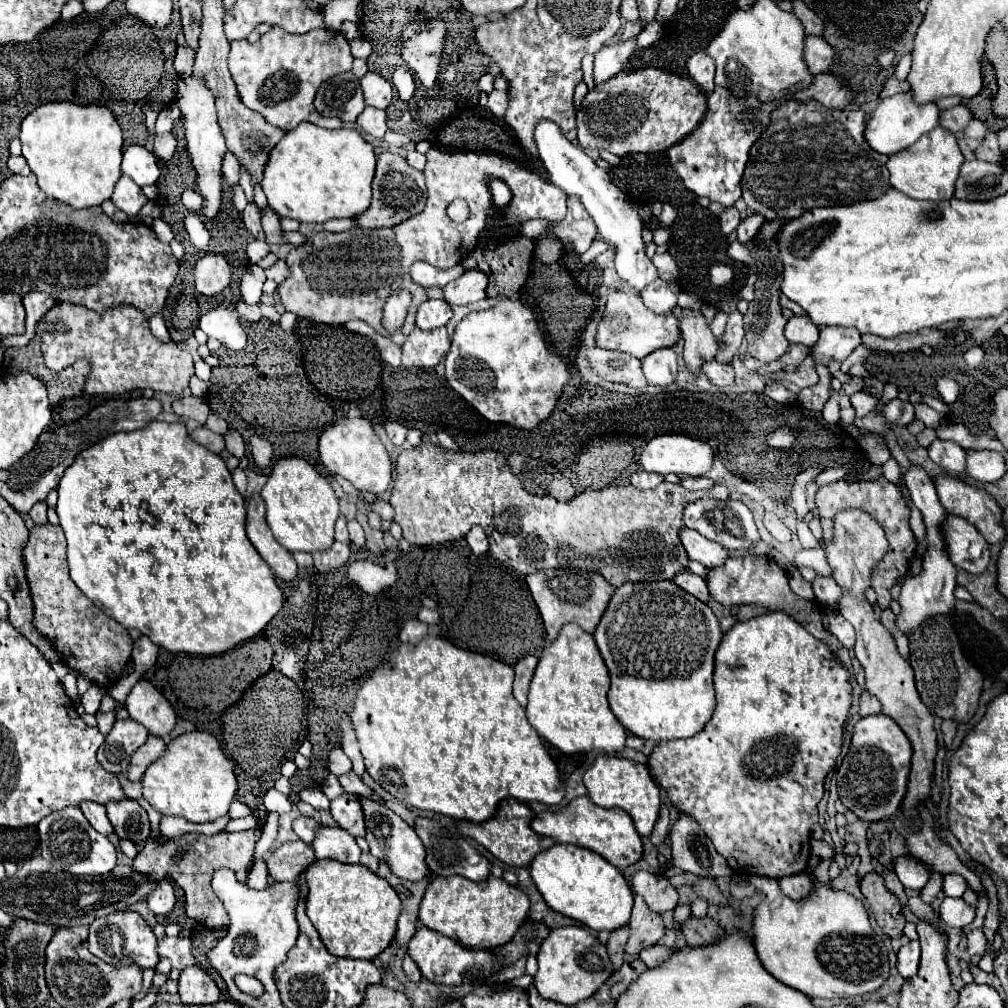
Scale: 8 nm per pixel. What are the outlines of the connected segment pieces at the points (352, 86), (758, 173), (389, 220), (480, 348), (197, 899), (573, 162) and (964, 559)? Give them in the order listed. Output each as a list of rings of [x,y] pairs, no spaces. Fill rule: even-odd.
[[[343,72],[325,80],[315,96],[315,108],[323,116],[337,116],[343,124],[355,124],[363,112],[363,90],[353,72]]]
[[[785,100],[769,116],[771,124],[751,146],[749,162],[741,180],[741,198],[751,208],[751,212],[763,214],[765,220],[779,220],[779,216],[783,216],[783,220],[793,220],[815,206],[837,206],[875,200],[891,188],[889,172],[885,166],[889,156],[871,150],[867,140],[863,138],[863,130],[867,124],[867,114],[863,110],[833,112],[823,104]]]
[[[383,152],[381,156],[377,156],[377,172],[373,178],[371,206],[367,208],[367,212],[361,212],[353,220],[361,228],[397,226],[407,218],[419,214],[425,208],[425,200],[427,200],[427,188],[425,188],[423,172],[411,168],[405,158],[391,152]]]
[[[501,300],[493,308],[471,312],[457,324],[451,338],[451,348],[445,358],[445,378],[449,386],[459,392],[489,422],[505,422],[515,428],[533,430],[541,420],[551,414],[563,392],[563,386],[569,382],[571,376],[565,362],[547,350],[545,338],[531,308],[521,302]]]
[[[247,830],[247,832],[219,832],[215,836],[205,834],[183,834],[183,836],[171,836],[161,840],[159,836],[149,836],[145,842],[145,848],[139,852],[139,856],[133,860],[133,868],[141,874],[149,874],[151,878],[171,878],[175,880],[183,892],[185,892],[185,910],[187,916],[199,922],[205,928],[225,928],[229,924],[229,916],[223,908],[223,902],[213,894],[211,888],[211,876],[215,870],[227,866],[235,870],[237,878],[247,884],[247,876],[253,866],[253,850],[259,842],[263,830]]]
[[[539,120],[539,124],[535,126],[533,132],[537,150],[539,150],[539,158],[543,160],[551,182],[555,186],[559,186],[565,194],[577,194],[583,202],[583,206],[587,208],[587,212],[591,214],[591,218],[595,220],[595,226],[599,230],[599,234],[603,236],[603,240],[611,246],[615,246],[615,268],[621,280],[625,280],[631,288],[635,290],[643,290],[647,288],[647,284],[655,282],[659,278],[659,272],[653,264],[653,260],[645,254],[645,244],[641,238],[641,230],[643,230],[643,220],[637,214],[637,204],[625,194],[621,192],[611,176],[601,170],[587,154],[581,146],[571,144],[565,134],[561,132],[561,128],[551,122],[551,120]]]
[[[949,514],[947,522],[943,524],[945,532],[945,544],[947,552],[951,556],[951,562],[957,568],[967,570],[969,574],[981,574],[991,562],[989,544],[979,536],[977,528],[969,524],[967,520]]]

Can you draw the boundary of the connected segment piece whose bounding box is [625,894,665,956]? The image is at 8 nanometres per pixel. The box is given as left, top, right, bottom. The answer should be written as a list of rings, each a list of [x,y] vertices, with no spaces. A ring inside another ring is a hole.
[[[639,894],[635,896],[635,906],[633,906],[633,914],[629,920],[629,928],[631,928],[631,938],[627,942],[625,952],[631,956],[635,956],[641,948],[649,948],[657,944],[661,936],[665,934],[665,924],[663,924],[661,914],[651,912]]]

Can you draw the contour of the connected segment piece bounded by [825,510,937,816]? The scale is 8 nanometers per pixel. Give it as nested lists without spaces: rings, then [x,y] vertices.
[[[843,510],[835,516],[835,534],[833,542],[825,548],[827,562],[833,568],[835,582],[843,588],[843,598],[839,602],[839,612],[853,624],[857,632],[855,642],[855,658],[861,662],[867,678],[867,690],[875,694],[881,702],[881,712],[897,722],[897,726],[907,734],[913,746],[911,758],[911,774],[907,784],[907,794],[903,800],[903,808],[907,816],[917,816],[917,804],[925,802],[929,796],[929,776],[933,772],[933,760],[937,754],[937,734],[933,730],[933,716],[927,706],[921,702],[919,692],[915,688],[913,670],[899,654],[897,644],[891,632],[875,618],[873,606],[865,602],[865,590],[869,588],[871,572],[877,566],[877,560],[887,552],[887,538],[883,528],[863,510]]]

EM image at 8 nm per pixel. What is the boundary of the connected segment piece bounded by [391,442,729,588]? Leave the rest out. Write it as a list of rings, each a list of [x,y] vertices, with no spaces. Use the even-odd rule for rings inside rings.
[[[421,442],[419,446],[411,448],[411,450],[403,450],[397,456],[397,464],[395,464],[395,482],[393,482],[393,490],[391,490],[391,506],[395,510],[395,522],[403,528],[403,538],[415,546],[429,546],[429,544],[443,544],[443,542],[453,542],[465,536],[465,532],[469,532],[473,526],[481,526],[489,538],[489,554],[503,562],[513,566],[519,574],[531,574],[537,570],[547,570],[547,568],[579,568],[579,570],[593,570],[599,572],[611,586],[621,586],[623,582],[651,582],[651,580],[673,580],[675,574],[679,574],[681,570],[687,570],[689,566],[689,556],[679,540],[679,532],[685,528],[683,524],[683,504],[691,504],[691,500],[701,500],[703,496],[711,496],[715,500],[729,500],[729,490],[723,484],[717,484],[711,490],[685,490],[679,484],[669,484],[663,482],[659,484],[659,488],[647,490],[647,492],[639,492],[635,486],[607,486],[601,490],[585,490],[583,494],[571,498],[571,500],[555,500],[551,496],[537,496],[529,490],[523,488],[521,480],[517,476],[513,476],[509,462],[503,458],[503,454],[487,450],[487,452],[479,452],[479,454],[449,454],[445,452],[441,446],[431,444],[431,442]]]

